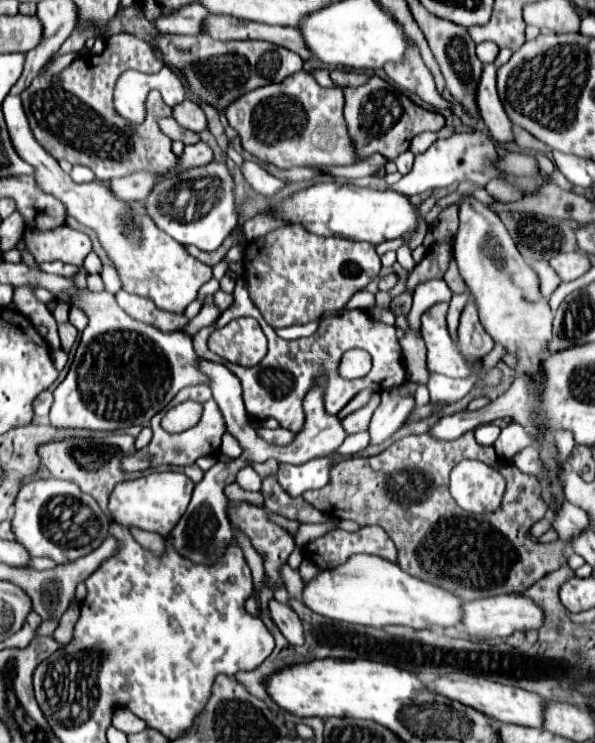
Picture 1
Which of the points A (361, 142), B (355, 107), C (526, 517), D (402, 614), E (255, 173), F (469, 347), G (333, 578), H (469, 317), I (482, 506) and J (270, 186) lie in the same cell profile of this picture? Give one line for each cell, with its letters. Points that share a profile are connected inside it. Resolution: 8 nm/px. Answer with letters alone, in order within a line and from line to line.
A B
C
D G
E J
F H
I

